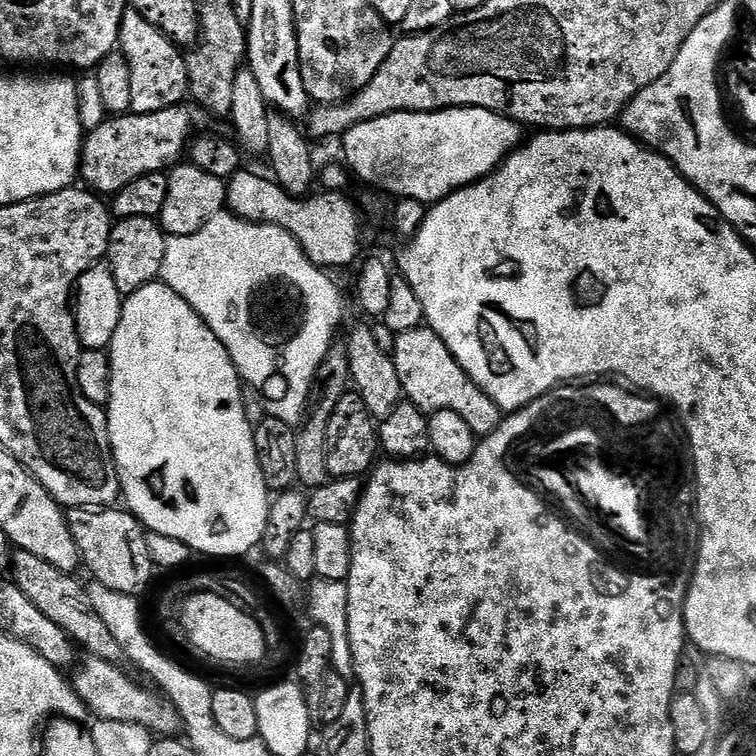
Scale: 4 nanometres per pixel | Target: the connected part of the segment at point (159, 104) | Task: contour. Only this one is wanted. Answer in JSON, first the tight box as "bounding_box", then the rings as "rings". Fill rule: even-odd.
{"bounding_box":[118,10,189,114],"rings":[[[129,10],[122,18],[118,48],[130,66],[130,109],[133,113],[158,114],[158,110],[170,110],[185,103],[189,95],[188,61],[185,53],[162,34],[162,30],[146,22],[142,14]]]}

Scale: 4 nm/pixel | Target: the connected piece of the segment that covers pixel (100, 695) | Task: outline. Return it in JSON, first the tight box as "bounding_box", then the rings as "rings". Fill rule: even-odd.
{"bounding_box":[74,658,182,738],"rings":[[[93,658],[85,661],[84,665],[79,665],[81,668],[76,680],[74,676],[74,687],[93,717],[114,722],[134,722],[160,738],[172,738],[179,733],[176,731],[182,728],[181,716],[159,691],[151,692],[143,688],[134,677],[123,672],[120,664]]]}

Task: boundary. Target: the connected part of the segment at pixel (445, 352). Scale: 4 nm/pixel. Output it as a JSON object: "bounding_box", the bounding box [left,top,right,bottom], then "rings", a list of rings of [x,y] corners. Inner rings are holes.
{"bounding_box":[390,326,502,438],"rings":[[[421,326],[399,333],[394,350],[390,355],[398,370],[398,378],[402,382],[402,390],[407,403],[418,406],[421,412],[431,414],[438,410],[454,410],[454,414],[462,414],[462,418],[466,418],[470,430],[474,430],[477,437],[480,438],[490,435],[500,424],[502,413],[498,405],[468,377],[466,370],[462,370],[462,366],[456,361],[454,354],[450,354],[446,342],[442,342],[442,338],[438,338],[434,329]]]}

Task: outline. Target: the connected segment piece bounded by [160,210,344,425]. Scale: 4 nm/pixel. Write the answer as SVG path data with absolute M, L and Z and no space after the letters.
M222 210L217 216L210 218L204 223L202 230L198 230L194 234L171 237L166 246L166 258L162 258L162 270L160 271L160 280L163 284L170 290L177 292L204 319L204 325L220 339L222 346L230 354L241 381L249 389L251 389L250 387L257 388L264 395L264 400L268 403L267 415L290 425L295 425L305 415L306 409L309 407L312 396L312 381L316 378L318 366L322 366L326 354L337 339L336 327L339 326L340 315L344 312L344 300L340 297L335 282L328 276L331 275L325 269L318 267L314 262L310 262L310 258L306 258L302 246L286 229L279 228L277 224L253 224L250 220L241 220L239 216L228 210Z

